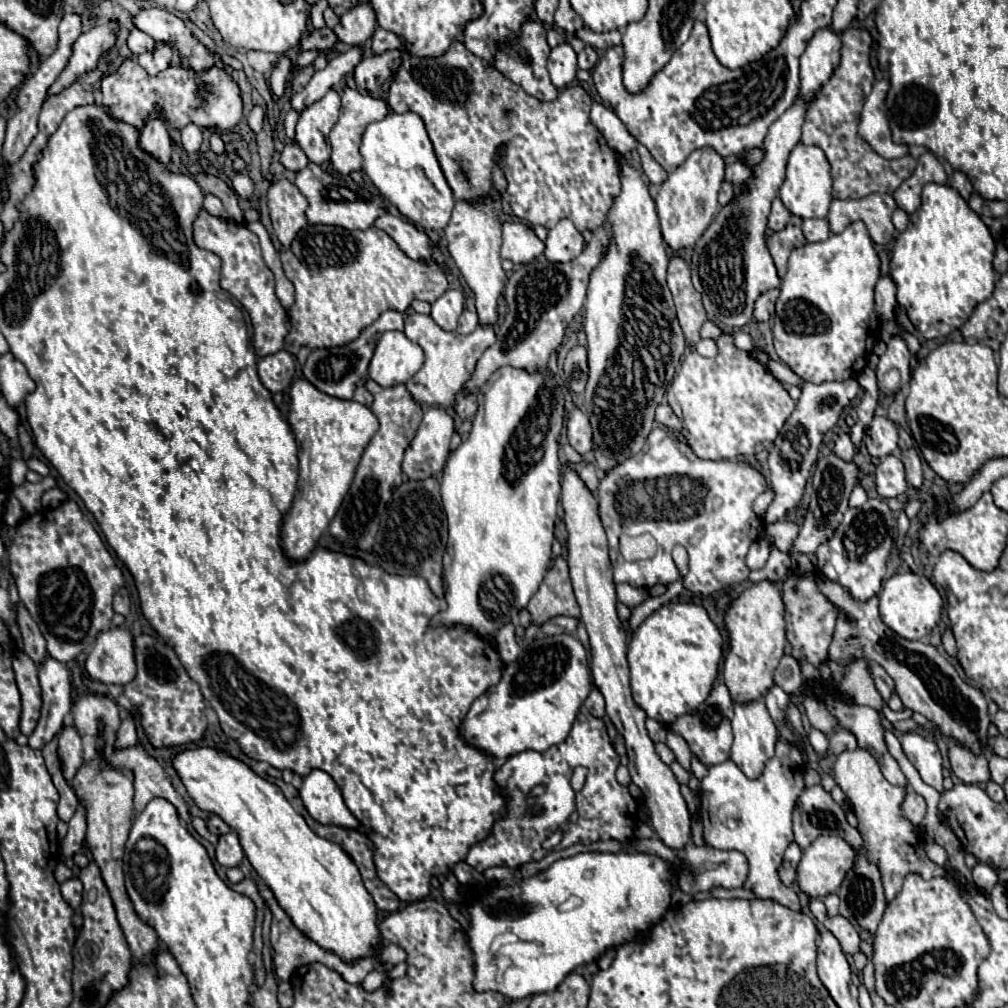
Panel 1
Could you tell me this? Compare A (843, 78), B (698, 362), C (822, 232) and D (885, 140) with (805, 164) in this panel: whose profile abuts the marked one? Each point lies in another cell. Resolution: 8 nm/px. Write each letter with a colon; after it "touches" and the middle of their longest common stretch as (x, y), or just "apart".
A: touches (828, 163)
B: apart
C: touches (813, 217)
D: apart

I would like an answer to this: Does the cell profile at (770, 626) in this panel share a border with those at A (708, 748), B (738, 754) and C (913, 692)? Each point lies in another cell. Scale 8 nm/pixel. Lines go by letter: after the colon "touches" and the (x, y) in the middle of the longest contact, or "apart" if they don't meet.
A: touches (728, 690)
B: touches (747, 701)
C: apart

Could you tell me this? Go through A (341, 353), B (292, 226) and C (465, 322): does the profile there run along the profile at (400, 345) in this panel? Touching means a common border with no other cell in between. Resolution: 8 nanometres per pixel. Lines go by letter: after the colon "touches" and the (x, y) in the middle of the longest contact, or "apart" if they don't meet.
A: touches (375, 347)
B: apart
C: apart

